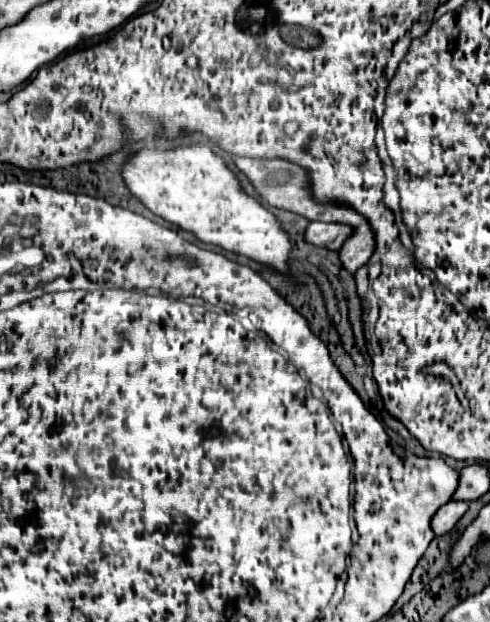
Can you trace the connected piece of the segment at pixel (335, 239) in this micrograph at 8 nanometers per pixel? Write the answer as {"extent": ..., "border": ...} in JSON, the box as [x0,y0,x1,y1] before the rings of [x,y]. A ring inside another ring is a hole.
{"extent":[305,223,353,251],"border":[[[311,223],[305,231],[305,239],[313,245],[327,247],[333,251],[339,251],[343,243],[353,235],[353,227],[345,223]]]}

